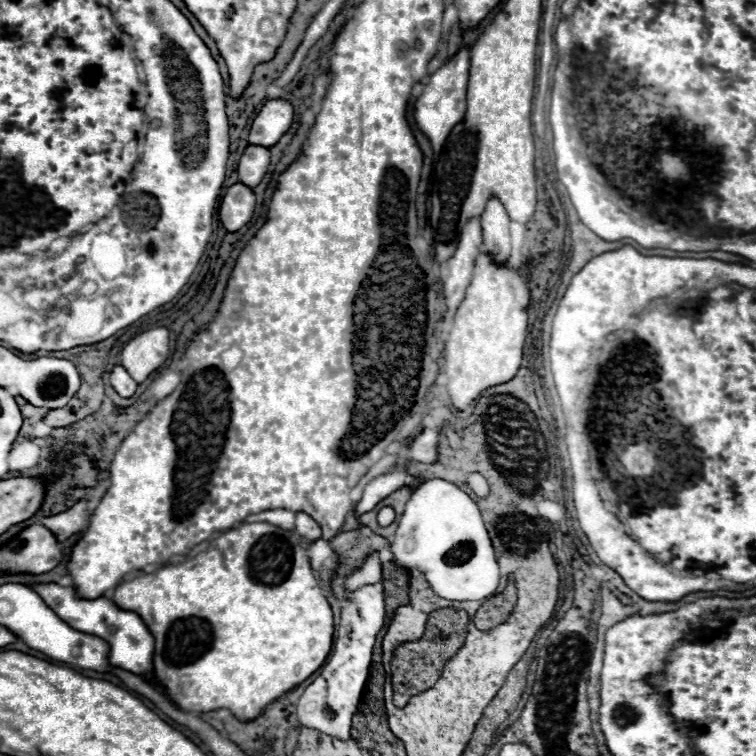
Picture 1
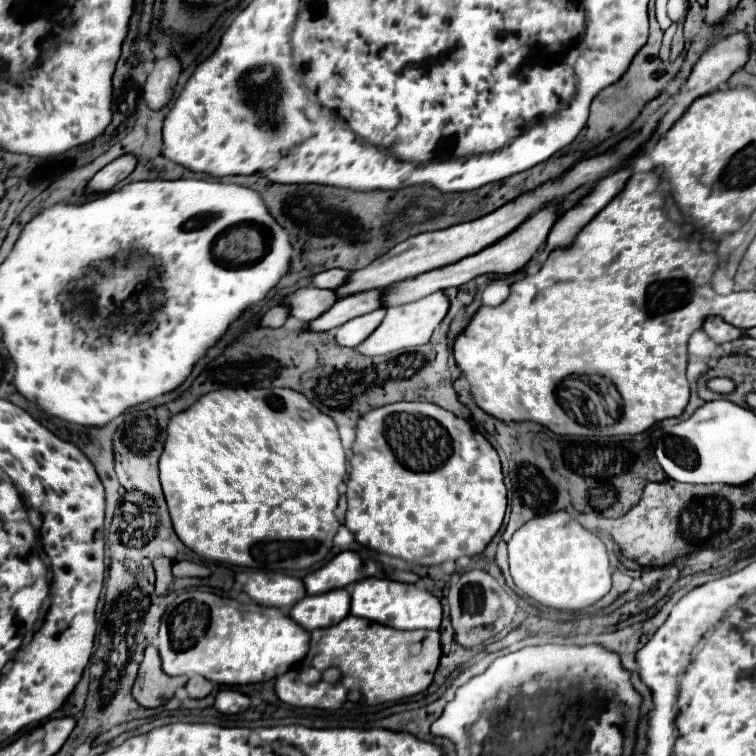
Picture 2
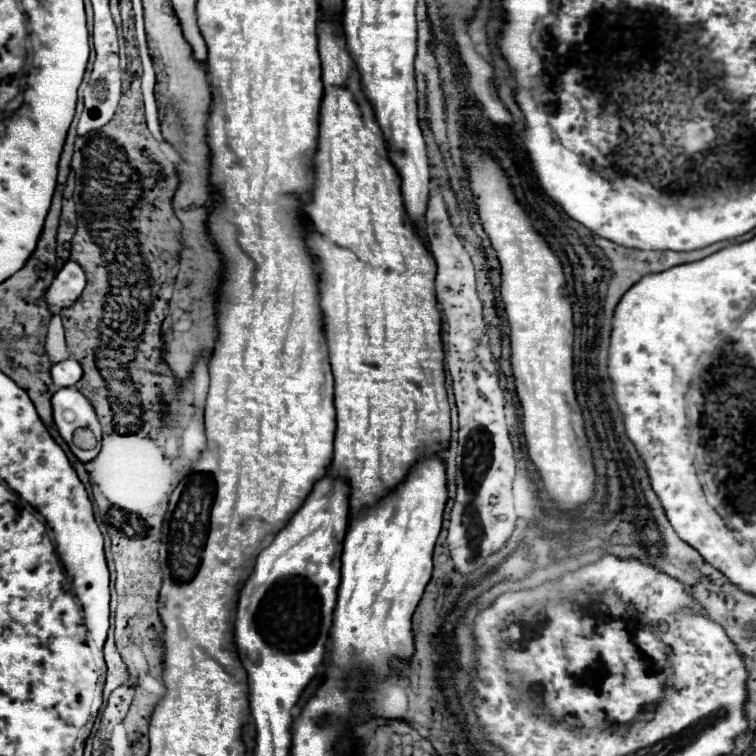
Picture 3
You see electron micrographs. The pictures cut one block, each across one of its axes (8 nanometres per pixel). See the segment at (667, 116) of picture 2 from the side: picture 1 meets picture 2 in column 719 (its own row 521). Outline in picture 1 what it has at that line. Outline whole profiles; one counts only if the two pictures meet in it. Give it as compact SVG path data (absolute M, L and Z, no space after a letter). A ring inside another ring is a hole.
M86 500L76 502L72 508L68 508L66 512L60 512L56 516L46 516L40 520L40 524L44 524L46 528L50 528L54 532L54 536L58 538L58 542L70 538L72 534L78 534L86 528L88 522L88 514L86 514Z

